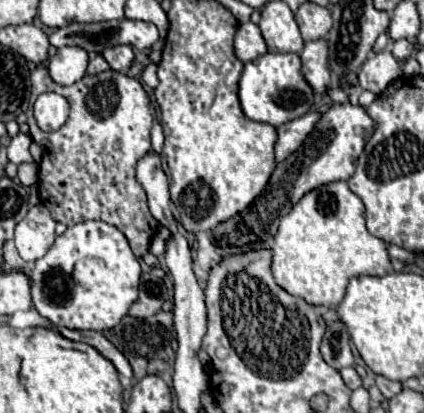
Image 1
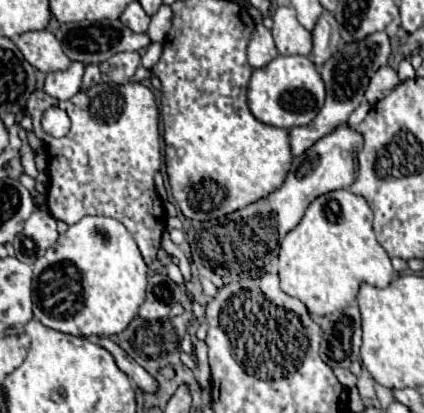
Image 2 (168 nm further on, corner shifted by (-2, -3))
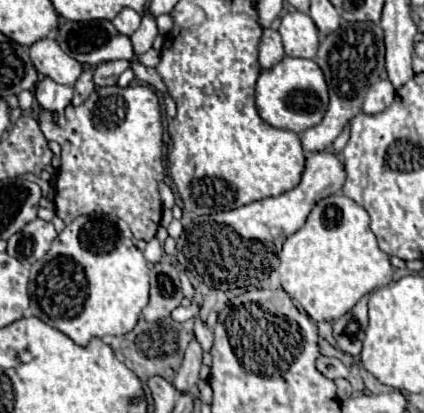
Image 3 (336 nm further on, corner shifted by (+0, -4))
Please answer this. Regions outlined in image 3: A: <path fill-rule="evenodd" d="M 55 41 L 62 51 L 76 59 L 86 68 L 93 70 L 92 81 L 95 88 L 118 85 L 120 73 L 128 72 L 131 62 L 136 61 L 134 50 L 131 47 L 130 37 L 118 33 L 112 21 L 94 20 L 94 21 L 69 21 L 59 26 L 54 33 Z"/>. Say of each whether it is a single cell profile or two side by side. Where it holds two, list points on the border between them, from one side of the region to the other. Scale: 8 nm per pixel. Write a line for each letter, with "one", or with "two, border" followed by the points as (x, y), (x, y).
A: two, border (130, 62), (125, 59), (108, 60), (100, 62), (92, 69)

